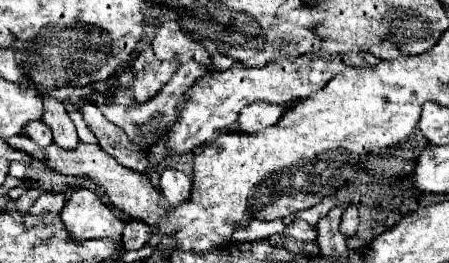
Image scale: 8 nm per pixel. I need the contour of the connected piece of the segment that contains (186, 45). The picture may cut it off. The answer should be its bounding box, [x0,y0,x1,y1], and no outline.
[152,21,212,67]

